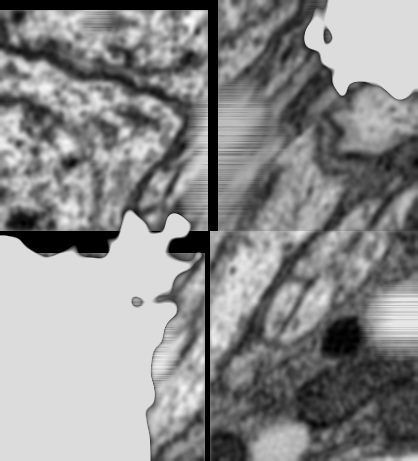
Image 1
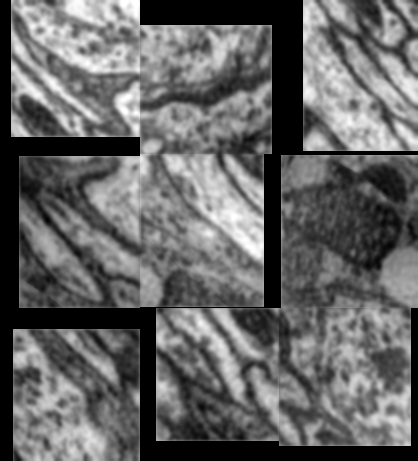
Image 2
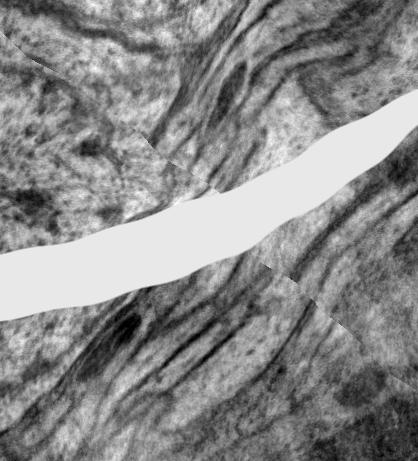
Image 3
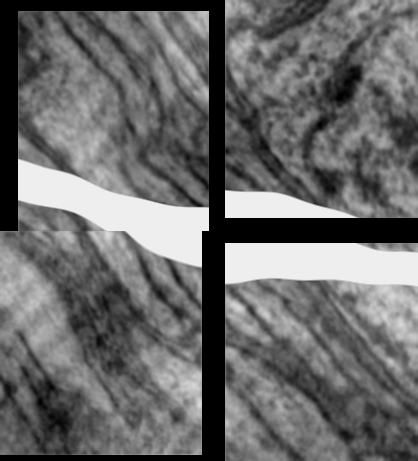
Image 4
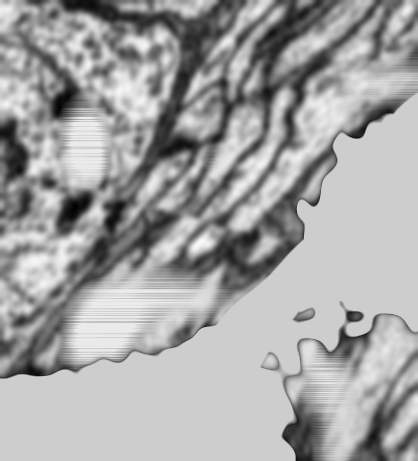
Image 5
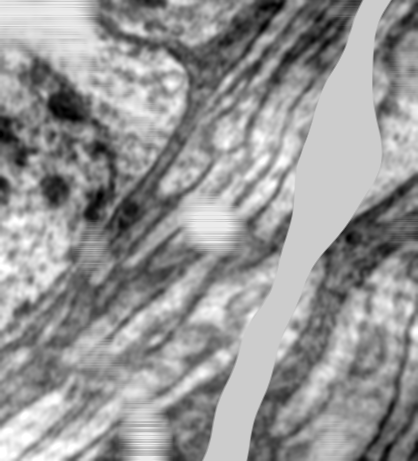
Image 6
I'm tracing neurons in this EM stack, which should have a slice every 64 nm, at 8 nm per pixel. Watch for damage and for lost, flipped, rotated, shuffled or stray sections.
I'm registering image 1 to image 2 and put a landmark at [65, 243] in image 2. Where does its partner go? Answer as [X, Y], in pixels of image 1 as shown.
[386, 209]

